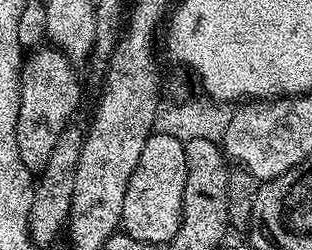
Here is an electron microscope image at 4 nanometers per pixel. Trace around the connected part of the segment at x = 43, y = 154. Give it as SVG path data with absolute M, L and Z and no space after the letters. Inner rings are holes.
M41 46L35 50L27 53L26 59L23 61L20 70L20 105L18 106L18 126L16 127L16 137L18 138L18 154L22 154L22 162L33 170L41 170L47 164L50 159L50 154L53 153L54 146L57 145L58 138L62 135L62 130L66 129L66 126L74 116L77 115L78 109L76 107L80 104L80 80L76 77L77 69L74 67L72 61L66 58L66 54L61 52L59 48L55 46Z

